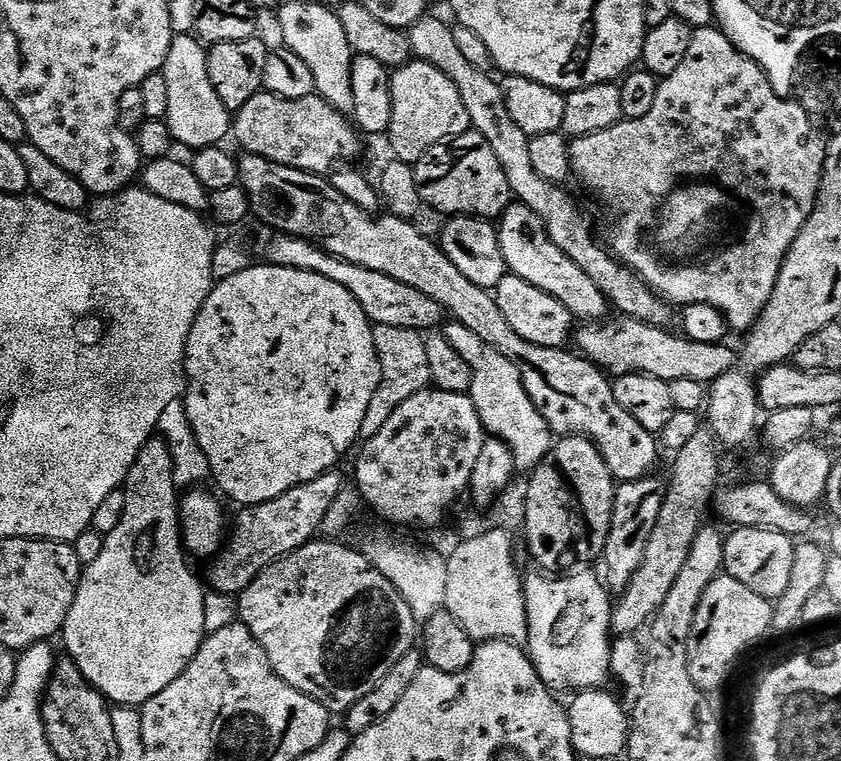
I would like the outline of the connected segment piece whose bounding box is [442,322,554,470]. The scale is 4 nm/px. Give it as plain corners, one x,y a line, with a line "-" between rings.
455,322
445,323
442,335
470,366
470,395
485,433
489,437
504,440
506,446
510,446
510,454
514,454
517,469
531,470
538,467
546,453
552,449
554,433
549,430
546,418
538,414
534,402
530,402
530,394
526,394
526,386
522,386
522,374
518,374
518,366
514,366
510,358
502,358
494,346
486,346
486,342
482,342
474,330
466,330
466,326

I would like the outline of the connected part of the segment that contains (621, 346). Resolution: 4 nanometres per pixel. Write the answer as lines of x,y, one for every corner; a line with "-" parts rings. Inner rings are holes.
627,318
609,319
607,322
588,322
575,333
574,344
579,355
592,364
603,368
613,377
625,376
631,372
646,374
663,380
690,378
698,386
707,386
722,374
731,372
737,359
737,353
728,349
727,343
711,344
694,342
683,334
676,336
667,327
656,328
652,324
643,324

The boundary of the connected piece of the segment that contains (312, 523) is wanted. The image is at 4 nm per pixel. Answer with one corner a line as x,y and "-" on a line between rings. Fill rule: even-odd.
340,470
325,472
324,475
314,478
305,484
294,486
294,490
286,490
286,494
278,494
278,498
270,498
270,502
244,506
239,509
236,521
231,521
230,531
226,536
226,543
221,547
218,555
211,561
212,569
206,576
206,584
211,591
221,592
239,597
241,592
258,578
266,566
270,566
276,560
281,560
284,556
289,556
294,550
306,546
312,540
317,539
318,533
323,529
326,522
326,514
330,514
330,506
334,506
334,498
343,492
346,487
344,476

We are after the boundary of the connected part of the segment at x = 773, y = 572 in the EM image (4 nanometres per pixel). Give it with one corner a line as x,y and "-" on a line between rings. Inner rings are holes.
733,527
724,537
723,571
730,578
742,582
742,586
754,590
754,594
775,602
780,599
788,581
795,549
793,537
781,532
769,528

